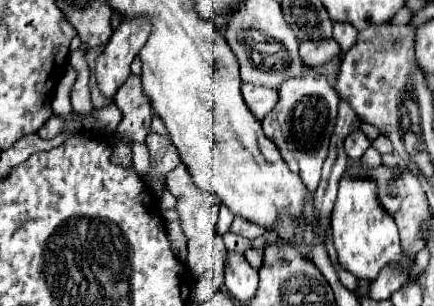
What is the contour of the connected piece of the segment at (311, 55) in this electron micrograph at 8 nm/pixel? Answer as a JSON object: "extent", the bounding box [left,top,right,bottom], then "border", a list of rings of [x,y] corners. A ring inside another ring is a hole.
{"extent":[299,39,341,67],"border":[[[321,39],[321,41],[301,41],[299,55],[309,67],[321,67],[341,55],[341,47],[335,39]]]}

